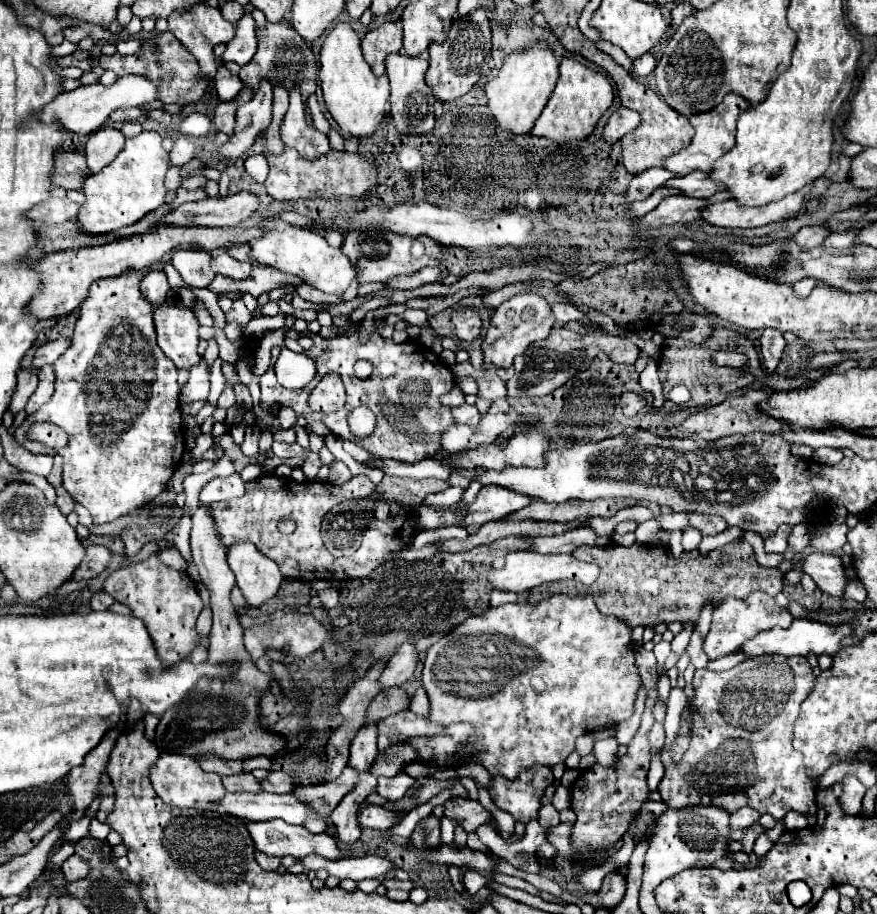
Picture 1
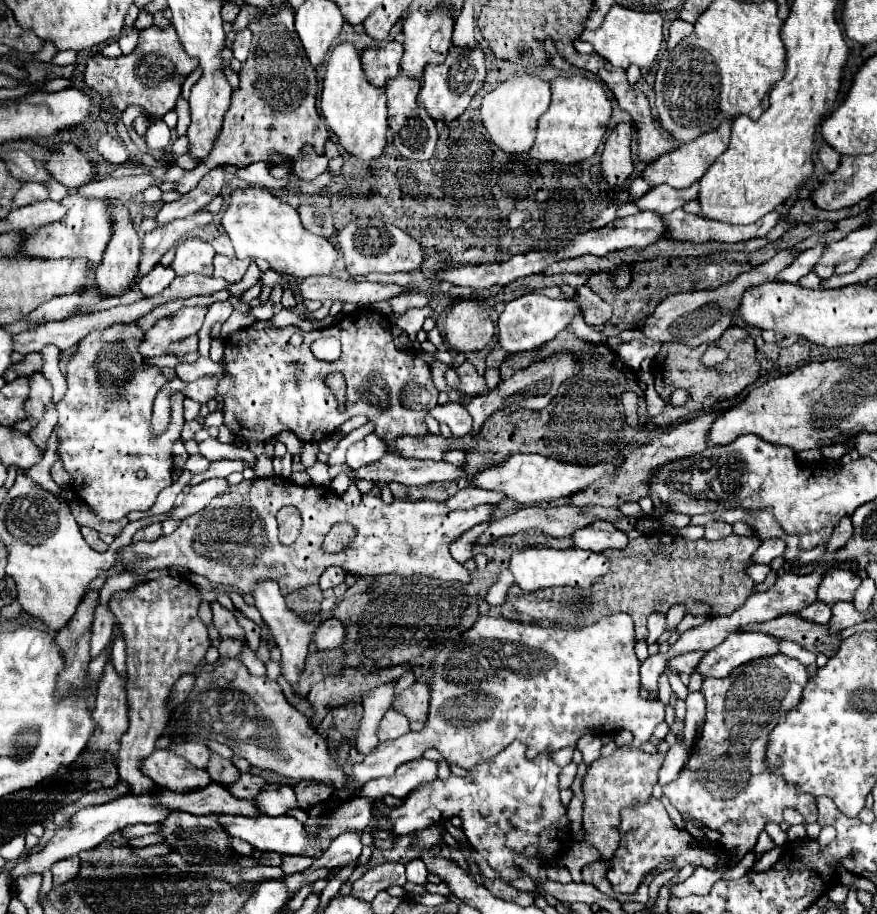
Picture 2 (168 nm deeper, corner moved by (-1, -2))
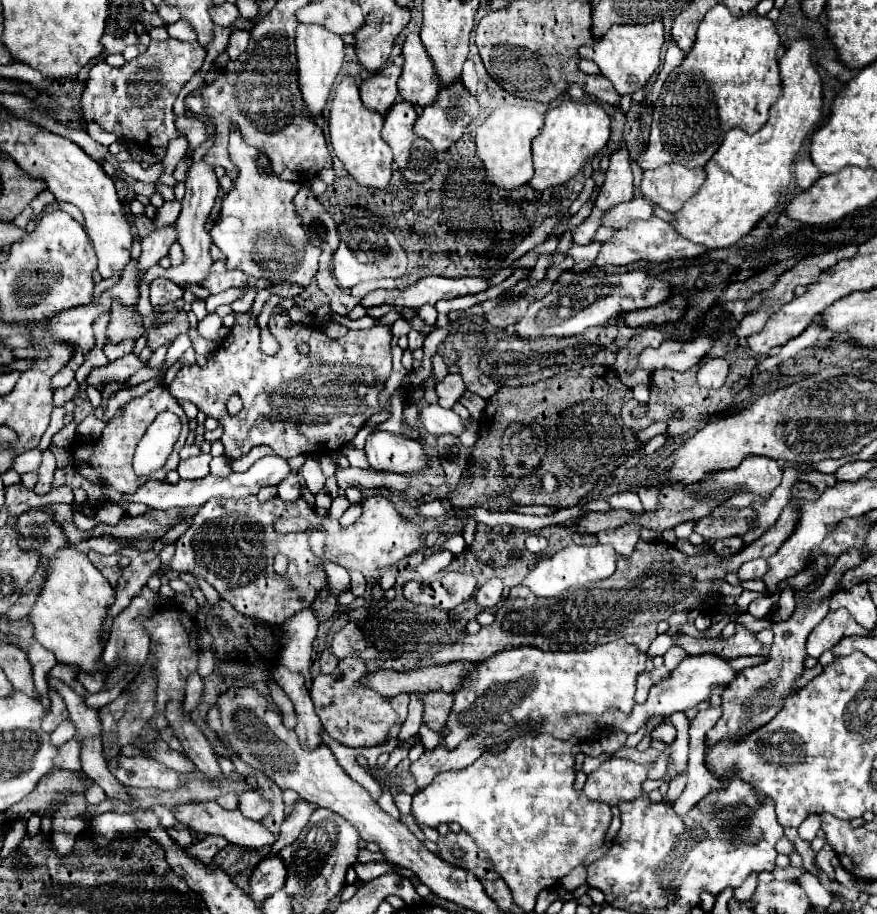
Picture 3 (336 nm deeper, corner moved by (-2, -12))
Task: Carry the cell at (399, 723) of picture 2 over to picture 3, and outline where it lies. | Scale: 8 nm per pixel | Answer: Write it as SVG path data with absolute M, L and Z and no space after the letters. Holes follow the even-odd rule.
M343 659L339 661L333 675L317 675L311 687L311 699L315 711L325 727L325 731L343 745L349 747L377 747L387 743L389 729L397 723L397 713L391 703L371 689L359 687L359 679L367 675L363 659Z

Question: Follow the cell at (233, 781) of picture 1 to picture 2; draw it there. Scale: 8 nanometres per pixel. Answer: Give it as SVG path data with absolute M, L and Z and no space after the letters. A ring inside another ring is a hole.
M210 753L210 761L208 761L208 767L206 767L206 773L210 773L212 781L220 783L220 785L230 785L238 779L240 771L224 757L220 757L218 753Z

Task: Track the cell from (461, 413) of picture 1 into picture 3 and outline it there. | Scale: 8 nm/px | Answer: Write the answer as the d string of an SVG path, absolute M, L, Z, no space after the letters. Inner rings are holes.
M427 405L421 411L423 425L433 435L453 435L459 437L463 433L463 421L451 409L443 409L441 405Z

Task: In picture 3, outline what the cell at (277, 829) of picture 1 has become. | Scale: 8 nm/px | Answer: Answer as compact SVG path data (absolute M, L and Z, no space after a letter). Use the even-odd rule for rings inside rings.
M215 801L211 803L197 803L197 805L181 805L175 807L175 815L181 823L185 823L191 831L199 833L199 835L221 835L225 837L229 843L243 847L243 849L263 849L265 845L273 845L277 841L277 833L269 831L263 823L251 821L247 817L243 817L241 811L227 811L221 809Z

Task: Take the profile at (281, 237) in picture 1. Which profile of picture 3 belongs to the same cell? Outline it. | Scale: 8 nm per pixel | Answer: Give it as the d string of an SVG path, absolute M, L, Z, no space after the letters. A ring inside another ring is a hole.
M237 129L231 131L229 153L231 161L239 169L239 177L235 179L235 187L223 197L219 219L211 229L213 243L227 255L229 269L239 267L249 277L267 279L273 285L291 281L307 287L317 275L321 251L319 247L307 243L307 235L303 231L303 225L299 223L299 215L295 215L293 197L301 185L275 179L275 175L271 173L261 175L257 159L263 163L263 167L267 167L265 155L243 143Z

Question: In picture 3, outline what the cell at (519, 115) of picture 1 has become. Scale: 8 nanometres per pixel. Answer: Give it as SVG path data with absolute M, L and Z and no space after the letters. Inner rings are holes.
M501 105L497 107L479 127L477 127L477 155L483 161L489 179L503 187L515 189L533 177L533 161L531 161L531 139L537 137L543 129L543 115L533 107L523 105Z

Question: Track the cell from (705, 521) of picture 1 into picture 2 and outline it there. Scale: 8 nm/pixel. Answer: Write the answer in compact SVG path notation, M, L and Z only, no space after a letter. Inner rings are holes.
M710 523L706 525L706 539L722 539L722 537L728 537L732 535L732 525L726 525L726 523Z

